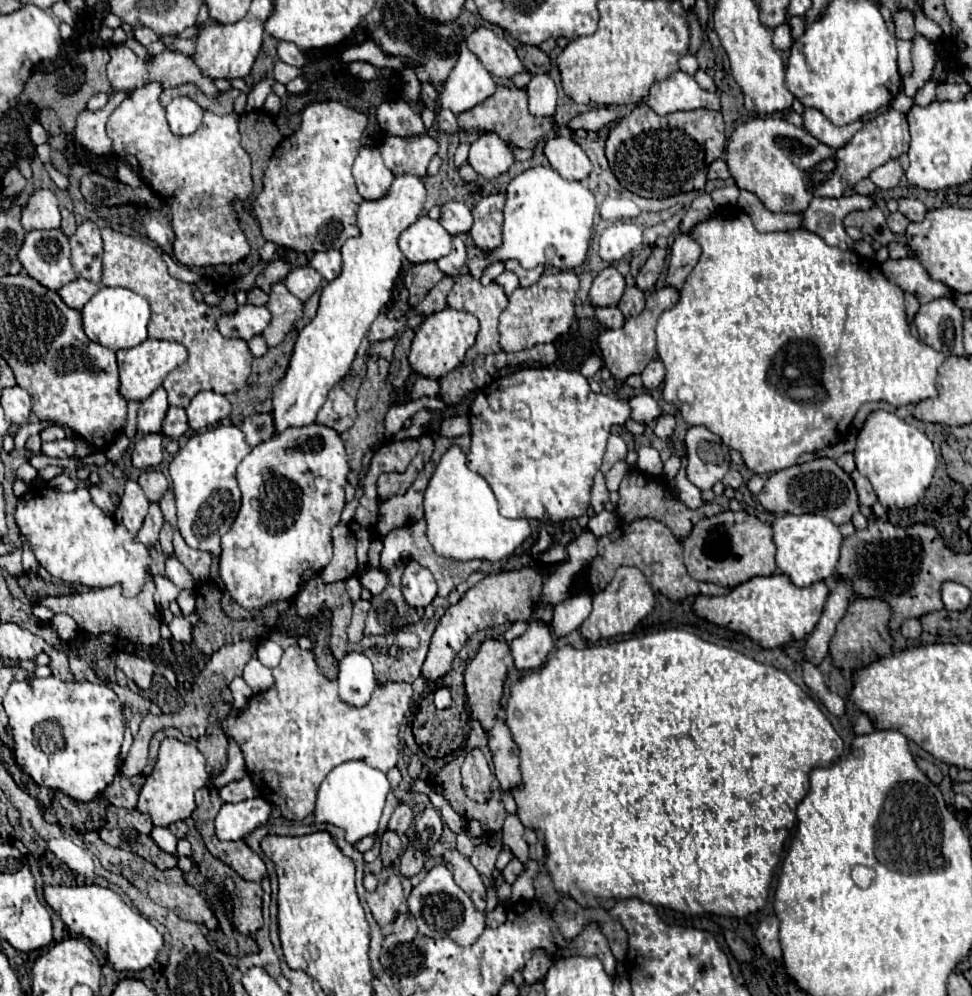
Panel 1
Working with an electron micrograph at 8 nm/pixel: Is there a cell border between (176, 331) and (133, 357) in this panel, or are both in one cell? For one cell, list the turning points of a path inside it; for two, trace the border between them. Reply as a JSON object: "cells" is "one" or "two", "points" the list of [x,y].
{"cells":"two","points":[[149,337],[156,340],[180,342],[180,344],[183,344],[188,349],[189,356],[186,362],[166,376],[162,387]]}

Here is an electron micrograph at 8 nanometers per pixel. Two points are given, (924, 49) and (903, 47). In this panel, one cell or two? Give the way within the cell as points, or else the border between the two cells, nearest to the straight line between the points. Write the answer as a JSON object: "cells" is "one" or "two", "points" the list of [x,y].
{"cells":"two","points":[[903,77],[910,75],[912,73],[912,70],[914,69],[912,62],[912,41]]}

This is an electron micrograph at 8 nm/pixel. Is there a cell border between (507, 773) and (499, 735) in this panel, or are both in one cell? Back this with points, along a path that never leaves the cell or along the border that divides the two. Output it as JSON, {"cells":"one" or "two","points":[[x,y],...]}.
{"cells":"one","points":[[504,754]]}

